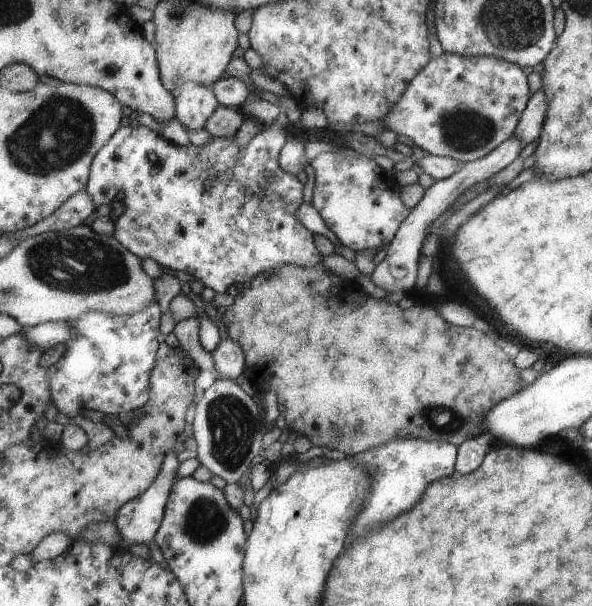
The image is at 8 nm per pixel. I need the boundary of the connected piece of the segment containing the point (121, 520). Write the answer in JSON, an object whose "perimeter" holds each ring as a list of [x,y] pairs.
{"perimeter":[[[168,453],[162,463],[161,470],[152,486],[144,491],[141,495],[135,496],[130,499],[120,510],[117,512],[114,524],[118,527],[120,534],[124,540],[130,544],[144,543],[150,544],[155,540],[157,528],[161,525],[163,514],[165,511],[165,504],[168,496],[170,496],[170,489],[173,482],[176,480],[175,476],[180,466],[180,462],[176,458],[176,453]]]}

